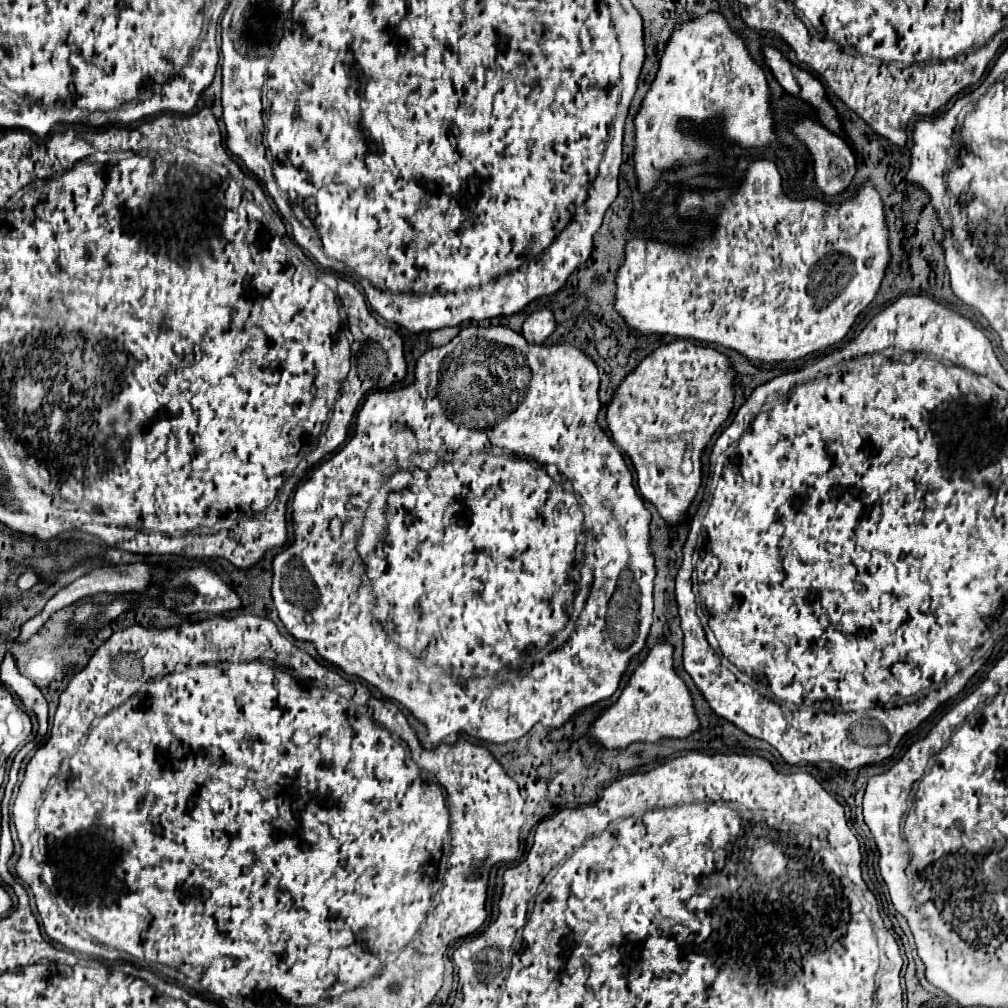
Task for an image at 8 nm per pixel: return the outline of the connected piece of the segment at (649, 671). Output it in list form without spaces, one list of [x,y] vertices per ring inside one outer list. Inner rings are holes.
[[[663,641],[657,643],[643,665],[635,669],[619,701],[599,715],[591,725],[589,735],[597,745],[607,749],[627,747],[635,741],[655,743],[659,739],[683,739],[699,729],[699,719],[693,711],[693,697],[683,679],[673,669],[673,647]]]

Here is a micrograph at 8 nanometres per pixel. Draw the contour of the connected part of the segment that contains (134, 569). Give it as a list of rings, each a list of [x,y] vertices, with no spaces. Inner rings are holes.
[[[145,563],[123,565],[123,567],[99,567],[99,569],[93,569],[91,573],[87,573],[87,575],[83,575],[83,577],[75,579],[73,583],[69,583],[67,587],[63,587],[57,595],[53,595],[53,597],[47,601],[45,609],[43,609],[37,617],[29,619],[29,621],[23,625],[23,629],[21,629],[21,641],[25,641],[25,639],[29,639],[31,635],[35,635],[35,633],[45,625],[45,621],[49,619],[51,613],[55,613],[57,609],[63,609],[63,607],[67,607],[67,605],[73,605],[73,603],[79,601],[79,599],[85,599],[85,597],[89,597],[89,595],[103,593],[103,591],[113,594],[125,594],[139,593],[139,591],[147,589],[149,579],[151,579],[151,569],[153,569],[153,567],[151,567],[151,565],[145,565]]]

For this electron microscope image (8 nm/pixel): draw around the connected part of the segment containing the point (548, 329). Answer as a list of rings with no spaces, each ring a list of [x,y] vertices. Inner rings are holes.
[[[539,309],[531,313],[521,329],[527,343],[543,343],[555,331],[555,319],[549,309]]]

